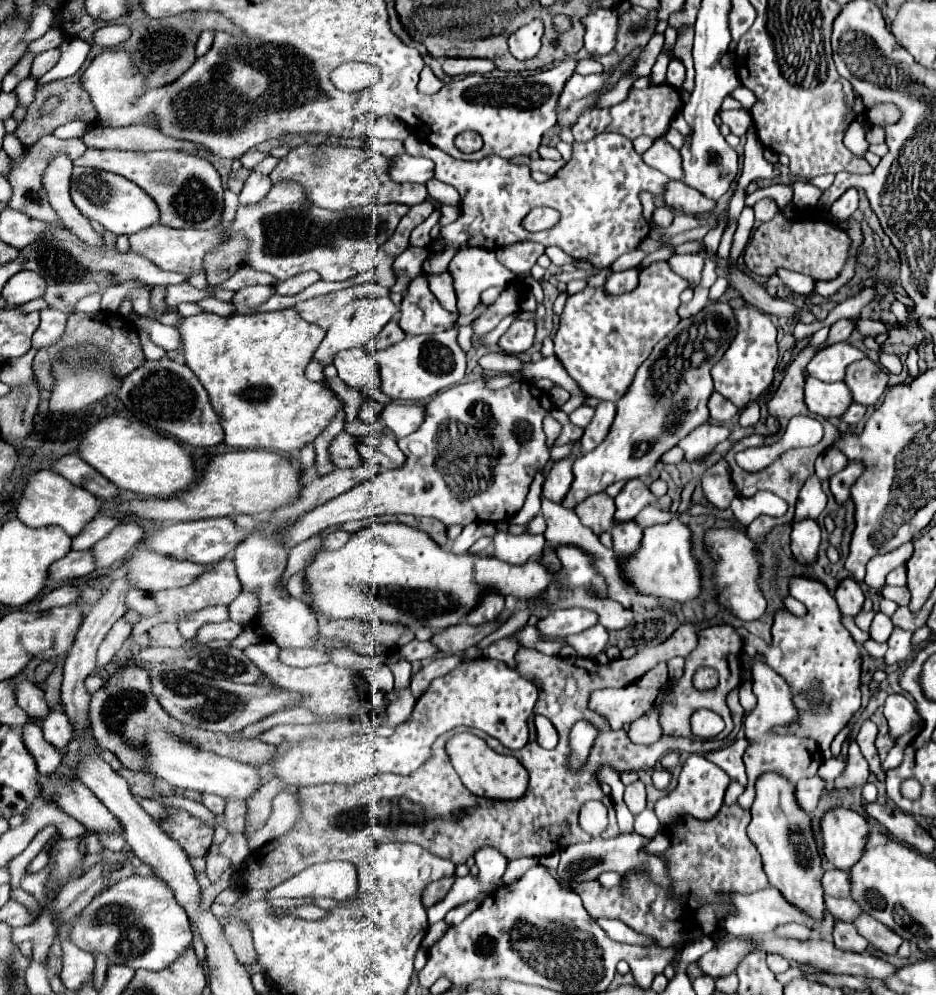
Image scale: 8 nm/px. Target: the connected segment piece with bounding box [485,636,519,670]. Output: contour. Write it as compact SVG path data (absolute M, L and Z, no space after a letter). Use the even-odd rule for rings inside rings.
M509 636L509 638L503 638L503 640L493 642L493 644L487 648L489 652L485 650L485 656L493 658L493 660L499 660L499 662L505 662L511 670L516 670L514 656L517 648L519 648L519 644L515 642L513 636Z

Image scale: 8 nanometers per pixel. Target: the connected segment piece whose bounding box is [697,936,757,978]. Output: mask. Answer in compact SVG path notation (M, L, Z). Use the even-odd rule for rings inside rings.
M743 936L731 938L731 940L723 942L723 946L717 946L709 954L701 956L697 960L697 964L699 964L699 970L703 974L707 974L711 978L721 978L721 976L733 974L737 970L739 962L755 950L757 950L757 946L749 940L745 940Z

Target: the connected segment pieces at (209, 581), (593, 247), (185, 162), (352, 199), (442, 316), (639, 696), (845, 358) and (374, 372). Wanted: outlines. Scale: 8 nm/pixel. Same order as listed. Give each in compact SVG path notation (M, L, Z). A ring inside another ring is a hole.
M225 558L223 562L217 562L215 564L215 570L211 570L211 574L203 574L203 578L195 580L191 586L185 586L185 588L175 588L175 590L161 590L161 592L155 592L153 598L155 602L159 604L161 612L157 616L151 616L151 618L143 618L133 630L131 630L131 636L141 636L145 634L149 628L157 626L157 624L163 624L163 622L179 622L181 616L185 614L191 614L191 612L199 612L207 606L229 606L237 594L239 594L239 580L235 578L235 564Z
M603 132L585 144L577 142L577 156L571 158L551 180L543 184L531 178L529 166L513 164L511 160L495 154L479 162L465 162L455 160L443 150L423 142L419 156L433 160L435 178L451 184L461 196L461 214L453 224L441 228L437 240L429 242L427 250L431 256L441 254L447 248L461 250L477 246L497 250L515 242L533 240L543 246L561 248L545 248L545 254L555 266L573 264L579 268L589 268L587 264L571 262L571 258L575 258L579 262L589 262L595 268L607 268L623 252L635 250L651 230L649 222L643 216L643 206L637 194L641 190L651 190L657 196L663 196L663 188L671 182L671 178L643 162L643 158L635 152L631 140L609 132ZM537 206L551 206L559 210L561 220L551 230L525 232L521 228L521 220L531 208Z
M87 148L75 166L89 166L95 170L115 172L127 180L137 182L161 210L161 224L171 228L213 228L223 214L223 186L219 172L211 162L197 154L181 150L161 152L123 152L123 150L97 150Z
M299 146L279 160L279 164L271 174L271 180L273 182L299 180L299 184L305 186L311 202L327 210L355 208L355 206L365 206L369 202L379 202L379 204L397 202L397 204L415 206L427 198L425 184L411 184L411 182L397 184L391 178L387 178L385 170L387 170L387 160L371 150Z
M419 276L411 282L403 302L399 306L399 326L405 334L419 336L419 334L435 334L449 330L457 314L447 314L439 300L431 294L427 278Z
M637 684L617 688L617 690L597 690L591 694L591 710L603 714L611 730L621 730L625 724L635 722L641 718L655 702L657 688L641 688Z
M837 342L819 350L813 360L807 364L809 376L823 382L841 382L849 364L863 360L865 352L857 350L849 342Z
M343 350L343 354L335 356L333 366L339 370L339 378L361 392L367 394L367 398L375 402L391 402L383 392L381 392L381 378L379 378L379 368L377 362L363 350Z

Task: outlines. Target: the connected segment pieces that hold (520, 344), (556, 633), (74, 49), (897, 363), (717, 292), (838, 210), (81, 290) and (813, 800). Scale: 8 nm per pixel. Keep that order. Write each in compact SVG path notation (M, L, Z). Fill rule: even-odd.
M515 320L509 330L499 338L499 348L505 354L517 356L527 352L533 346L533 336L535 336L535 326L531 322Z
M567 608L567 610L553 610L547 618L537 624L537 630L551 638L567 638L571 634L579 634L597 624L595 612L581 610L581 608Z
M79 38L65 40L61 44L61 58L59 58L59 62L45 76L39 78L39 84L47 84L51 80L73 76L83 66L87 54L89 54L89 44L85 40L79 40Z
M879 353L880 363L889 372L900 374L903 370L903 363L898 356L894 354Z
M718 278L709 290L708 299L710 300L710 302L713 303L718 301L718 299L720 299L720 297L726 292L728 287L729 284L727 279Z
M849 188L839 200L835 200L835 204L831 206L829 212L839 220L847 220L857 210L857 204L859 204L859 194L855 188Z
M95 282L89 284L57 284L57 286L47 286L45 294L41 296L51 308L57 308L65 314L75 312L75 304L87 296L99 292L101 286Z
M813 776L813 778L805 778L805 780L797 782L797 798L799 798L799 804L803 806L803 810L813 812L817 808L819 796L825 790L825 786L827 786L827 782L821 776Z

